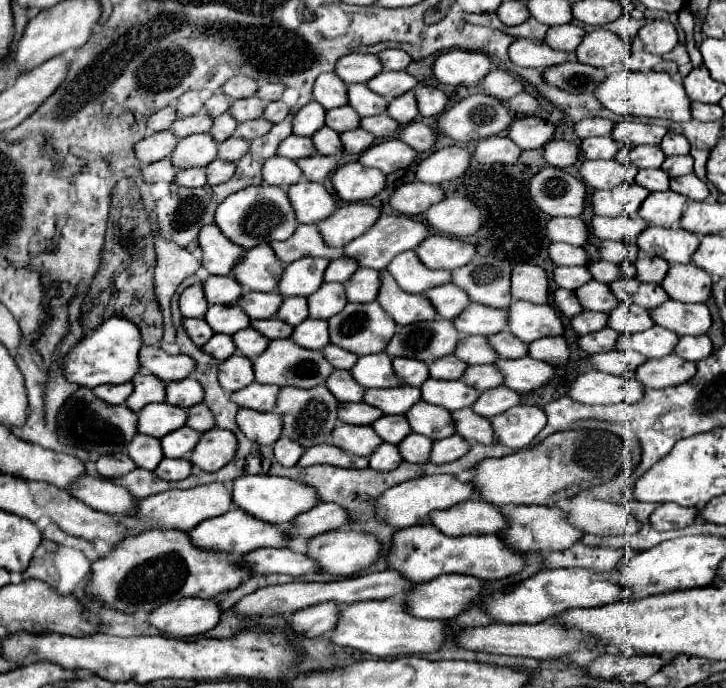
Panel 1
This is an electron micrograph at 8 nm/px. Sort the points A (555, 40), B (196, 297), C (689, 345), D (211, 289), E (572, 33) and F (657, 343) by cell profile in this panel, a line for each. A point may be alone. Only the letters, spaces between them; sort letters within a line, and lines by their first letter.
A E
B
C
D
F

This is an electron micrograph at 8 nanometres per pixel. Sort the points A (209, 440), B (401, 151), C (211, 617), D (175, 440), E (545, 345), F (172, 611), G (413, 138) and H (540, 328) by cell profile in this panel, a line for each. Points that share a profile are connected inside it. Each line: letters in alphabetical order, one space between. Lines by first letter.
A
B
C F
D
E
G
H

